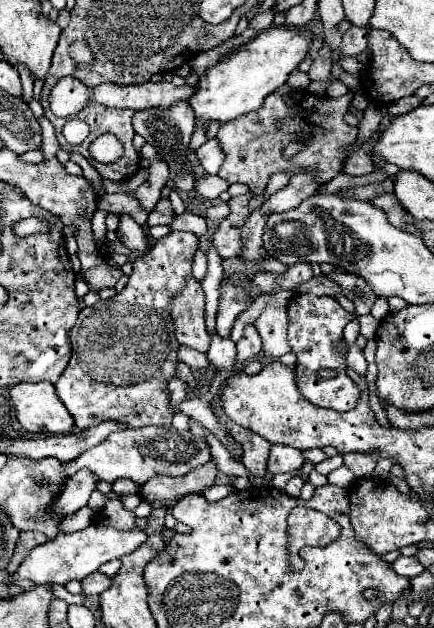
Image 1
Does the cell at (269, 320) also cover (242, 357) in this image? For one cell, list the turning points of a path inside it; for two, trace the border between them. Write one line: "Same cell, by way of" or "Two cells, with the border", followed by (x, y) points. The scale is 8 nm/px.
Two cells, with the border (254, 323), (255, 328), (258, 330), (259, 336), (262, 338), (262, 350), (260, 351), (260, 353), (258, 353), (257, 358)

